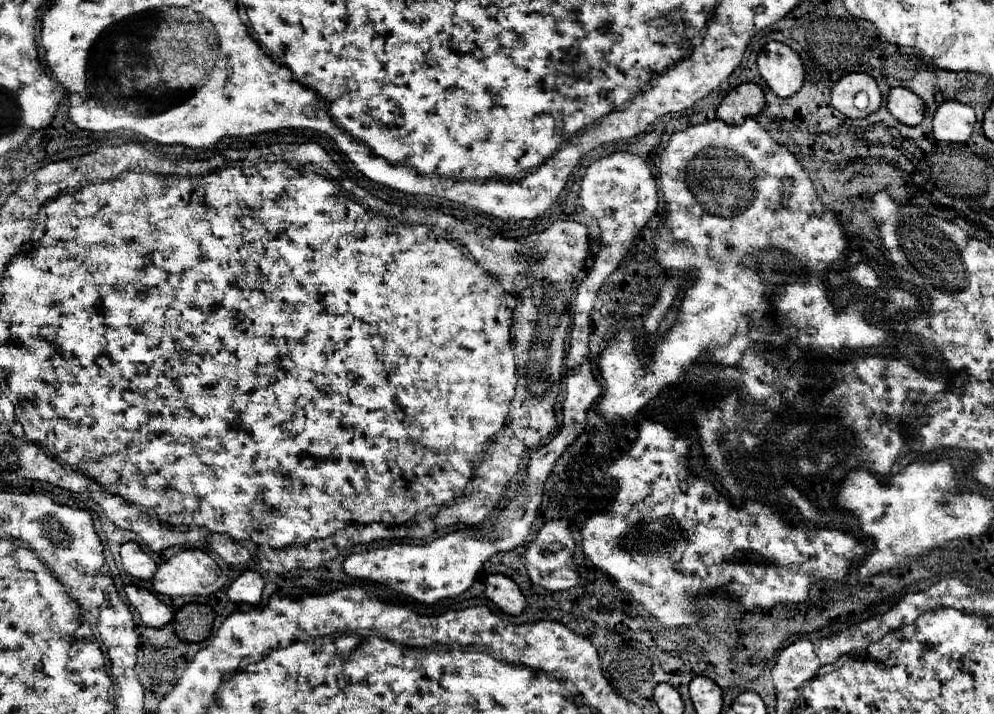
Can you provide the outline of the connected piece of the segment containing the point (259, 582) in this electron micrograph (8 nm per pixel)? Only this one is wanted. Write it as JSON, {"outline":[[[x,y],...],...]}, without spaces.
{"outline":[[[244,571],[238,579],[228,587],[228,599],[234,603],[250,603],[258,605],[264,589],[264,579],[256,571]]]}

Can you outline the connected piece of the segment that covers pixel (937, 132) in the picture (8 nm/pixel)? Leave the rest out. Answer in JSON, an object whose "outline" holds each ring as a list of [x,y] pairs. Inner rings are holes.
{"outline":[[[944,101],[934,113],[934,137],[938,141],[964,143],[972,137],[976,115],[970,105],[958,101]]]}

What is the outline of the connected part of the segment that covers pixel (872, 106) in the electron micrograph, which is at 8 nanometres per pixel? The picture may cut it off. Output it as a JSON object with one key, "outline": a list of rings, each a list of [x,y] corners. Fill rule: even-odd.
{"outline":[[[848,73],[832,89],[832,105],[850,119],[862,119],[862,117],[872,115],[874,111],[878,111],[880,103],[882,103],[880,89],[874,77],[866,73]],[[860,91],[864,91],[870,97],[870,103],[866,109],[856,109],[854,105],[854,97]]]}

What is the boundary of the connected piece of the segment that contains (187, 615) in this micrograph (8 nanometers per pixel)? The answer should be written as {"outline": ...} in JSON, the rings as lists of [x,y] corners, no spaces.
{"outline":[[[190,603],[176,613],[174,631],[180,641],[202,643],[210,637],[212,623],[214,623],[214,611],[210,605]]]}

